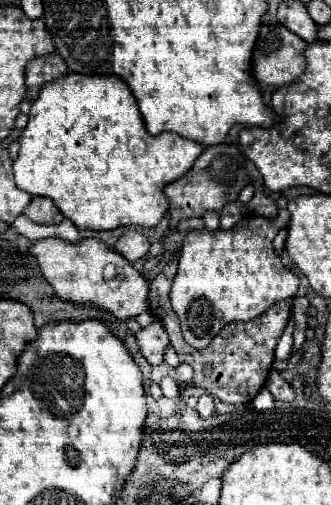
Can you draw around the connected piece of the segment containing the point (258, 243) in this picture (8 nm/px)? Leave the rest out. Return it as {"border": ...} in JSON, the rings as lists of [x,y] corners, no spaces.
{"border":[[[281,210],[281,214],[269,222],[262,216],[244,217],[239,224],[228,230],[193,230],[185,236],[181,252],[179,252],[179,264],[177,264],[177,276],[171,286],[171,304],[181,320],[183,338],[189,346],[201,350],[205,348],[215,334],[225,324],[231,322],[247,322],[263,314],[269,306],[293,298],[299,288],[299,278],[287,270],[281,262],[281,256],[273,250],[273,238],[279,228],[283,228],[289,222],[289,212]]]}

